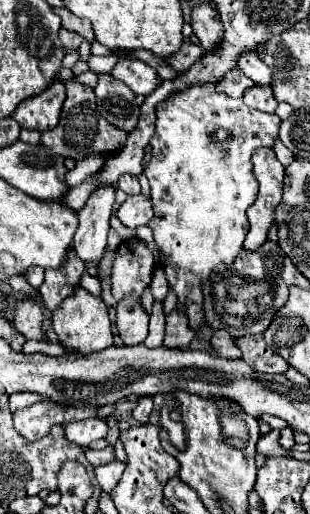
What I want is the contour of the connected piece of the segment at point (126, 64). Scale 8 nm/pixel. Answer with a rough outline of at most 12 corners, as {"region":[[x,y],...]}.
{"region":[[121,58],[109,74],[135,94],[149,96],[159,84],[151,66]]}

